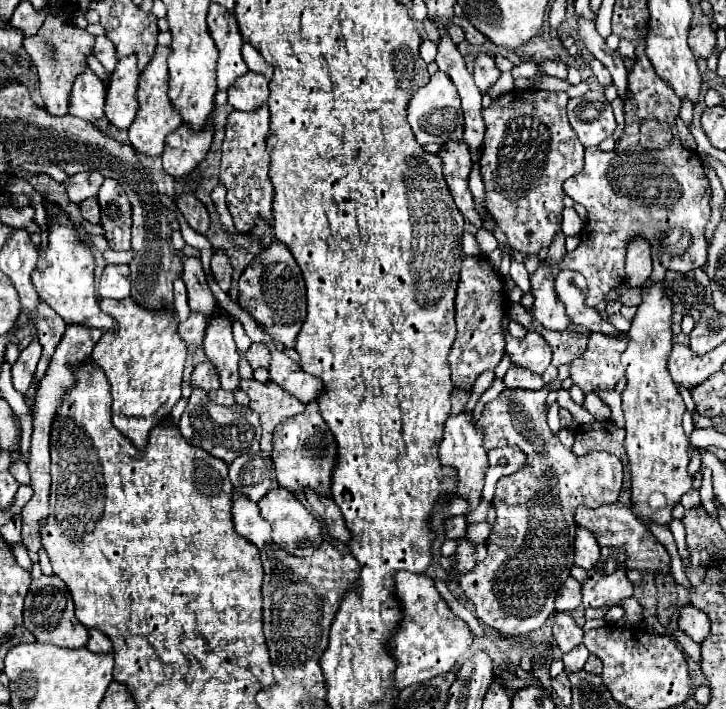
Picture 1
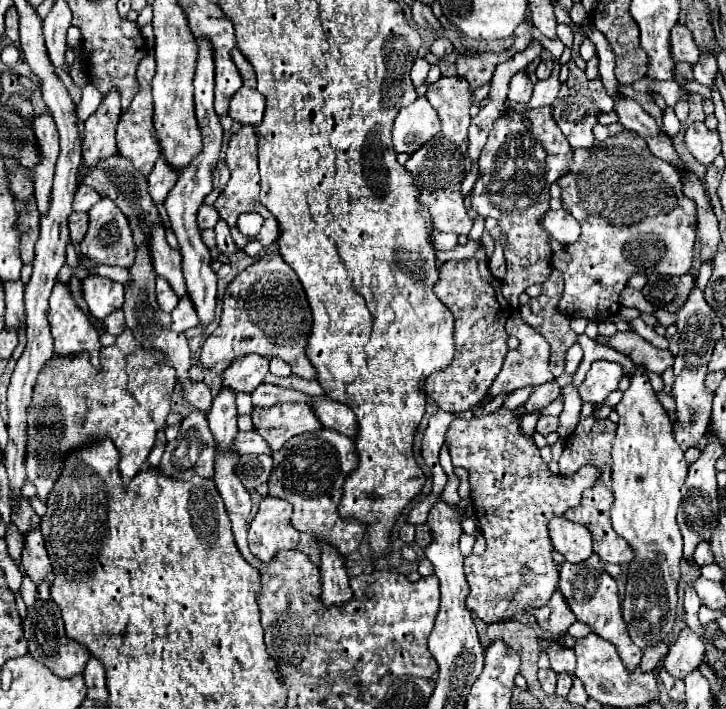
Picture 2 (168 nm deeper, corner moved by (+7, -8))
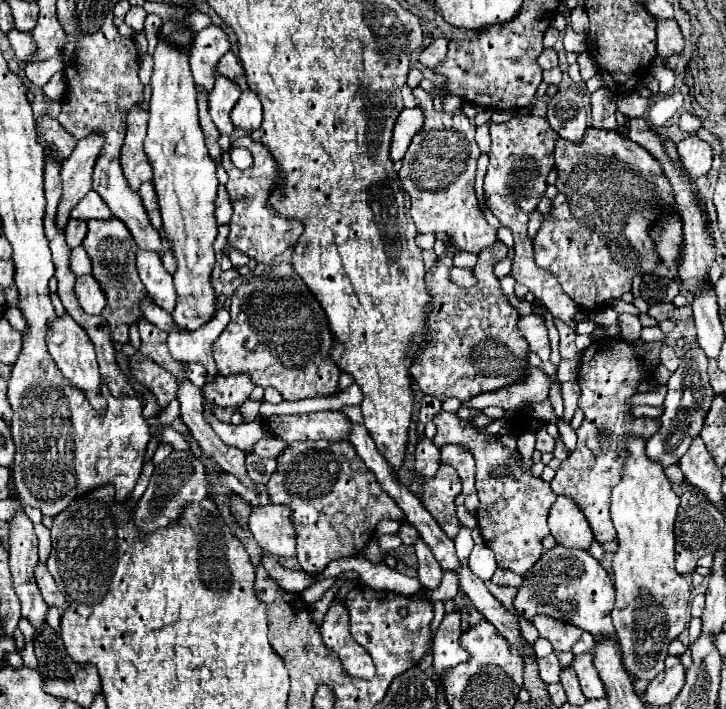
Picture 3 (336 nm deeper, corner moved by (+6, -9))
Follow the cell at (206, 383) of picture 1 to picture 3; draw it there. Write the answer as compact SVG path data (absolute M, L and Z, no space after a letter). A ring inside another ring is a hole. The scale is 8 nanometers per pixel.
M279 263L279 275L273 271L265 271L263 275L255 275L249 281L241 283L241 287L231 297L231 321L225 327L225 331L219 335L219 339L213 345L213 357L217 363L219 375L231 375L231 373L251 373L251 379L259 387L275 387L285 401L299 401L307 397L325 397L333 395L339 381L339 367L329 359L329 347L331 347L331 331L327 325L327 317L319 305L319 301L313 297L313 293L307 289L303 279L291 269L289 263ZM255 333L267 333L267 343L259 341L255 349L245 349L245 341Z

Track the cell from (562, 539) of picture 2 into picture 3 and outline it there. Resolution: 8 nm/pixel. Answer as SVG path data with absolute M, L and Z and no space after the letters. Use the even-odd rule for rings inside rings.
M559 495L549 511L549 529L559 545L569 549L589 551L593 543L593 531L579 511L579 507L569 499Z

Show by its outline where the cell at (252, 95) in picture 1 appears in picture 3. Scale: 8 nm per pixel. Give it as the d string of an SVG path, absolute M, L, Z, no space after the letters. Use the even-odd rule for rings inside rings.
M243 91L237 105L231 111L231 121L235 127L245 129L247 133L259 129L263 119L263 109L261 109L261 101L253 91Z

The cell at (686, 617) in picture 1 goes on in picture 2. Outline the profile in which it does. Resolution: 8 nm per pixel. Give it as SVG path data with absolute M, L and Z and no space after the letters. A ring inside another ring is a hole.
M684 628L676 642L670 646L668 656L664 658L664 670L674 678L684 680L698 668L698 664L704 658L704 650L706 646L702 638L694 634L690 628Z

